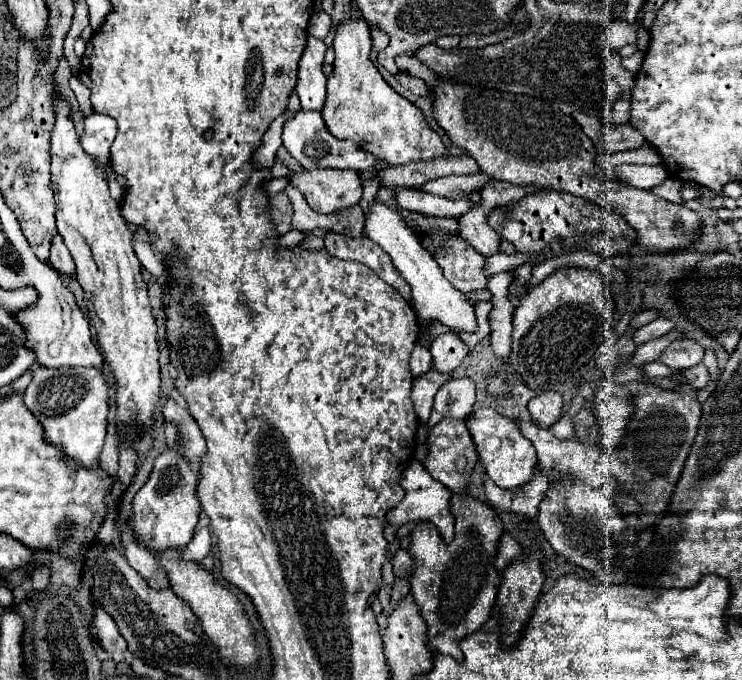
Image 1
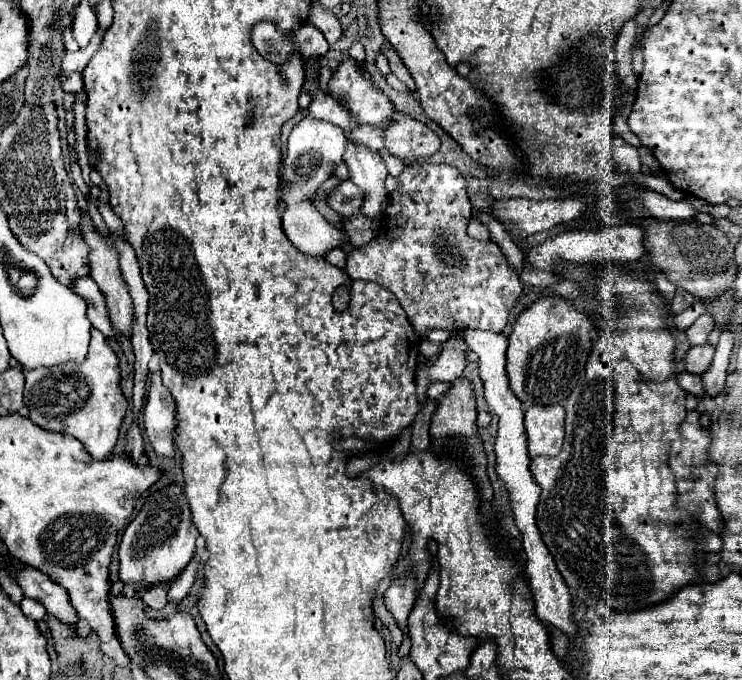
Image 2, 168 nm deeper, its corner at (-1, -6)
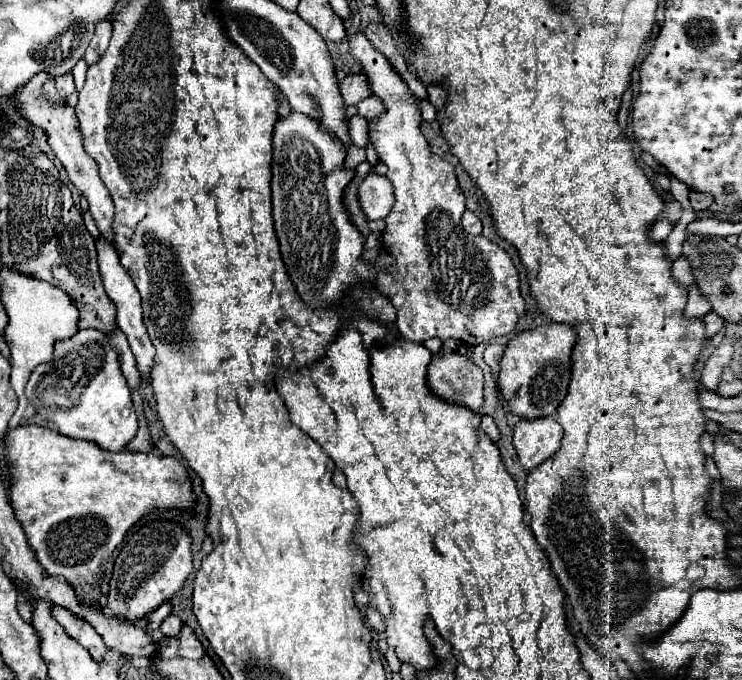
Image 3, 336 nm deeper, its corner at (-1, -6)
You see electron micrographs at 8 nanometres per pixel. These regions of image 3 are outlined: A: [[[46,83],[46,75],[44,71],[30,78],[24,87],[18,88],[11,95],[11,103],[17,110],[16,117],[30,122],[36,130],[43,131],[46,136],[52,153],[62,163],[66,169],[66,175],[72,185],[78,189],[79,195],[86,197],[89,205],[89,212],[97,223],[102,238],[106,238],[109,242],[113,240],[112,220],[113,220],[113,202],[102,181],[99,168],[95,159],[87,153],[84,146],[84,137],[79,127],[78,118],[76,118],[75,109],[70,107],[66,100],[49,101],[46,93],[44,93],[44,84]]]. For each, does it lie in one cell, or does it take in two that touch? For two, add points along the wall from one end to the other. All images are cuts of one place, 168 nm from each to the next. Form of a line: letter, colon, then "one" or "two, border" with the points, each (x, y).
A: one

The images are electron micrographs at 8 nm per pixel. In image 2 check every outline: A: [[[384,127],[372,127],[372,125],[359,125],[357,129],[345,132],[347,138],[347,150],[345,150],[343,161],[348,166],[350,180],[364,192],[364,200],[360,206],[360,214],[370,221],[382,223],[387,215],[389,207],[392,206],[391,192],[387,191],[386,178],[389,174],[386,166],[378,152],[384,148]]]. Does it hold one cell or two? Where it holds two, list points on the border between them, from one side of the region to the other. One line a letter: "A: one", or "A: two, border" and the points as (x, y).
A: two, border (348, 144), (364, 145), (377, 152)

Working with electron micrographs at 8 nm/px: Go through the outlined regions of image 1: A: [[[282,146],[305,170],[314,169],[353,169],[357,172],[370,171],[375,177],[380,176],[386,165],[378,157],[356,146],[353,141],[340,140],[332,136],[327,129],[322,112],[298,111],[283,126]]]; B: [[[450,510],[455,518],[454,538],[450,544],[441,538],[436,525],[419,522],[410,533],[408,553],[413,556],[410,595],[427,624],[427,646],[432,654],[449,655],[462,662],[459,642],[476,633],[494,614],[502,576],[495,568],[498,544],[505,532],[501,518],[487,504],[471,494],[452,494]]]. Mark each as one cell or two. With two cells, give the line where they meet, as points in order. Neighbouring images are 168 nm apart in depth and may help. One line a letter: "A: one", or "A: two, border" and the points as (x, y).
A: one
B: one

